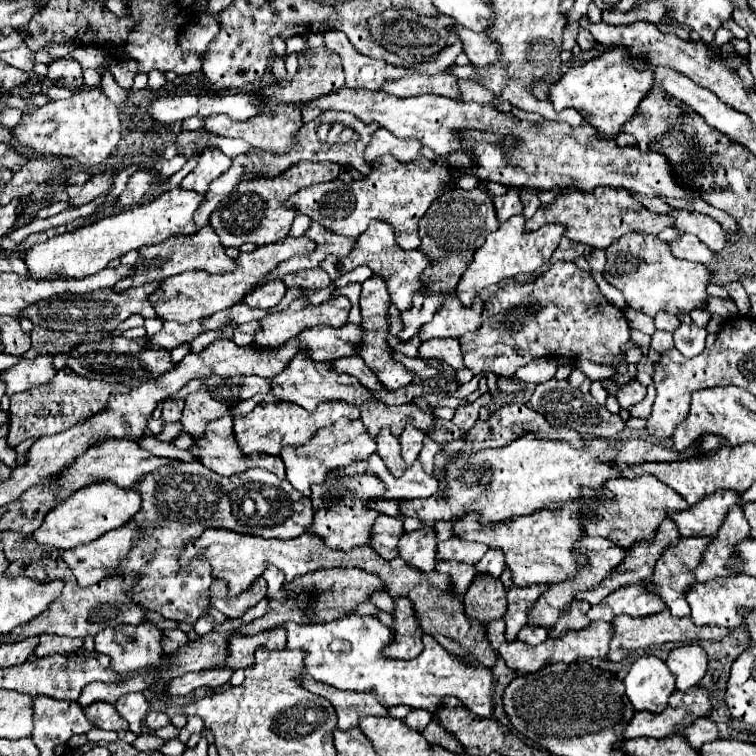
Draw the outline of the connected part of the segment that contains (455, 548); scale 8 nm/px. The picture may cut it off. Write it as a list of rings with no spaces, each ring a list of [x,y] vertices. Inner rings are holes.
[[[451,537],[439,543],[439,559],[455,559],[463,563],[477,563],[489,547],[475,541],[463,541],[459,537]]]

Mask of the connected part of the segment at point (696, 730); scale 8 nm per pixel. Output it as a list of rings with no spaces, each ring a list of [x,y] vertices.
[[[698,718],[689,727],[677,727],[676,734],[682,734],[691,747],[701,749],[705,743],[719,739],[719,729],[717,723],[707,718]]]

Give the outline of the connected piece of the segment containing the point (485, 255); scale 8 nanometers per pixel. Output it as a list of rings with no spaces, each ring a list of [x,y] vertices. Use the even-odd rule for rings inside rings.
[[[515,215],[509,221],[501,223],[495,233],[489,233],[485,243],[477,249],[467,273],[463,273],[459,281],[459,299],[463,305],[469,305],[483,287],[493,283],[501,283],[505,279],[513,279],[521,273],[535,273],[543,265],[549,263],[553,251],[557,249],[561,237],[565,233],[565,225],[543,225],[537,231],[525,231],[525,217]]]

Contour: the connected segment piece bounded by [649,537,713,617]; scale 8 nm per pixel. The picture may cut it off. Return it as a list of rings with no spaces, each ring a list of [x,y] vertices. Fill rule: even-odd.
[[[683,537],[683,539],[679,539],[679,543],[671,545],[667,551],[663,551],[661,559],[655,565],[655,571],[653,571],[649,581],[655,583],[655,591],[661,595],[661,599],[667,603],[667,609],[675,617],[687,617],[689,615],[691,607],[689,607],[685,595],[697,583],[695,567],[699,567],[699,563],[703,561],[703,555],[705,555],[707,547],[711,545],[711,541],[713,541],[711,537]]]

